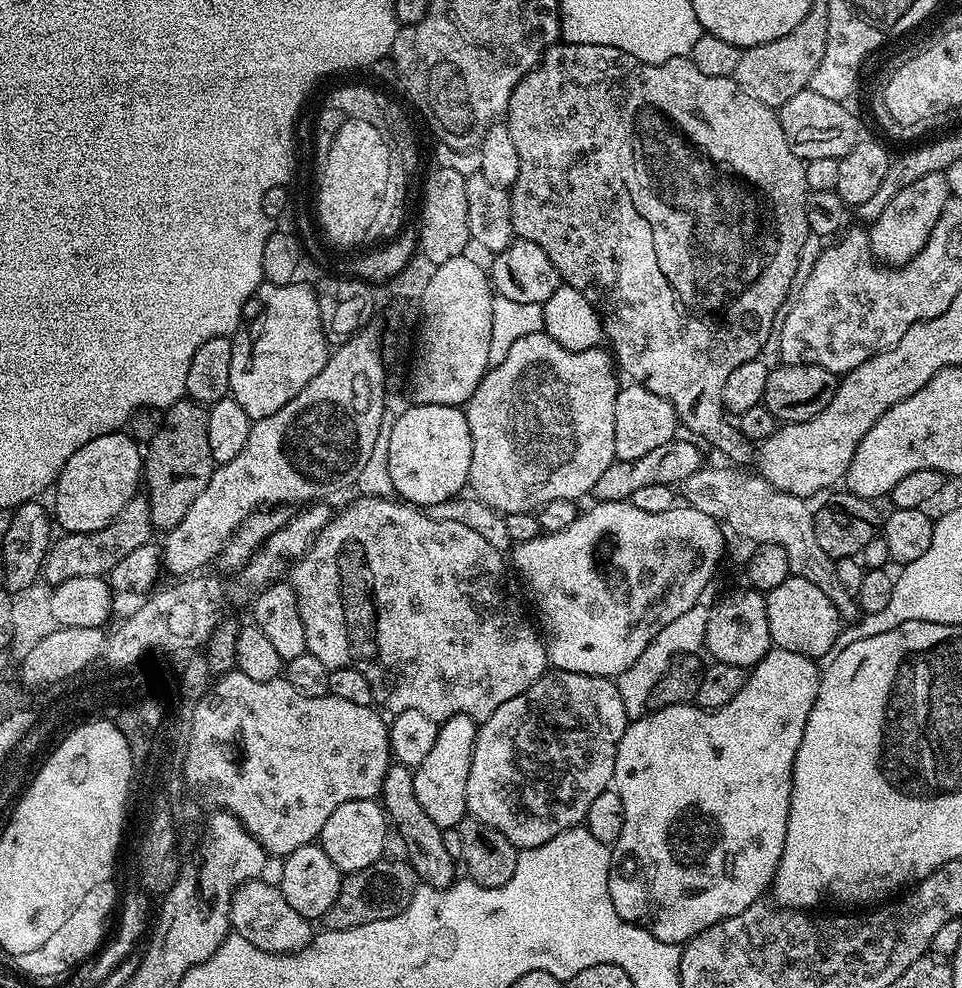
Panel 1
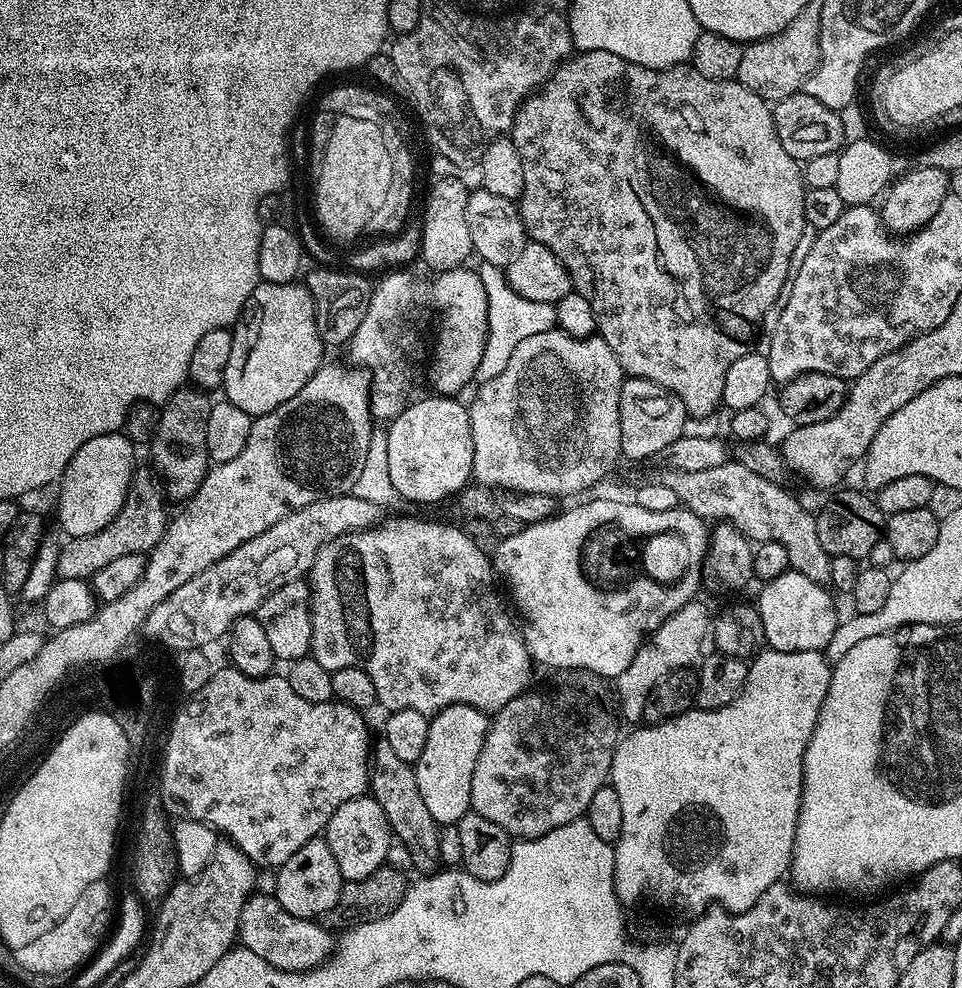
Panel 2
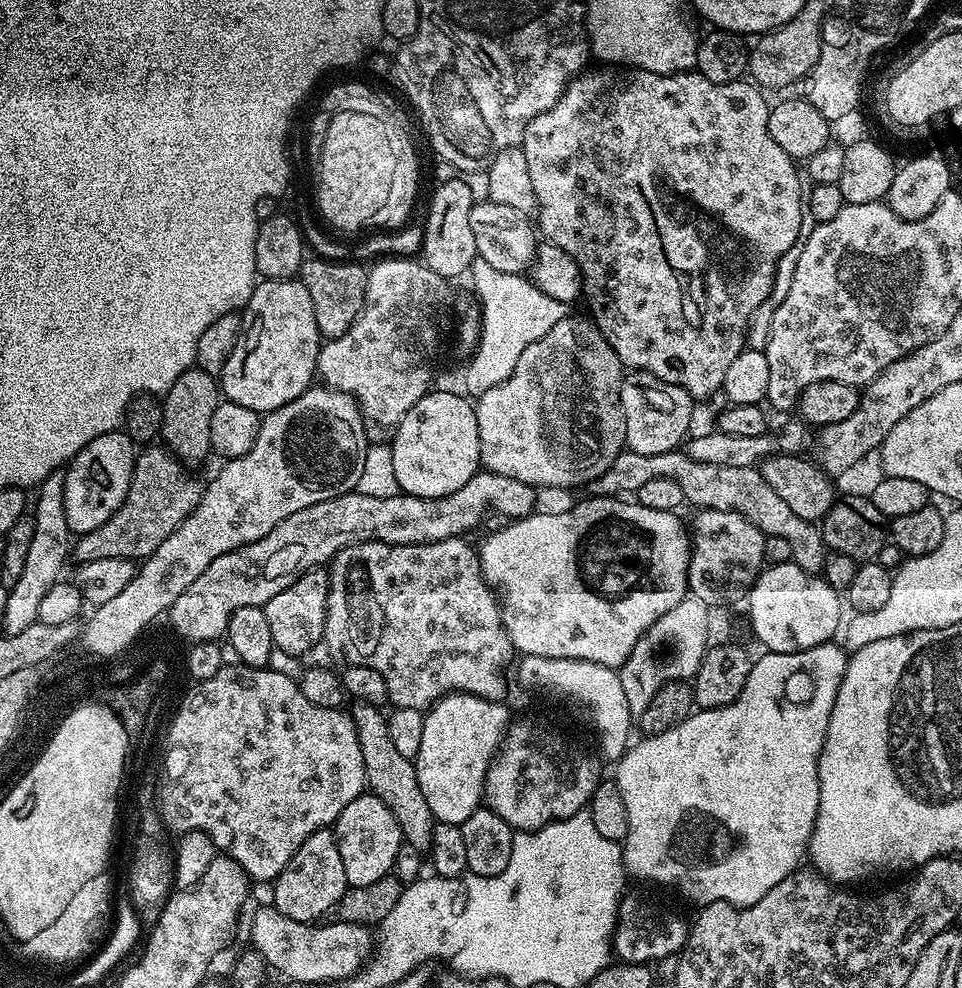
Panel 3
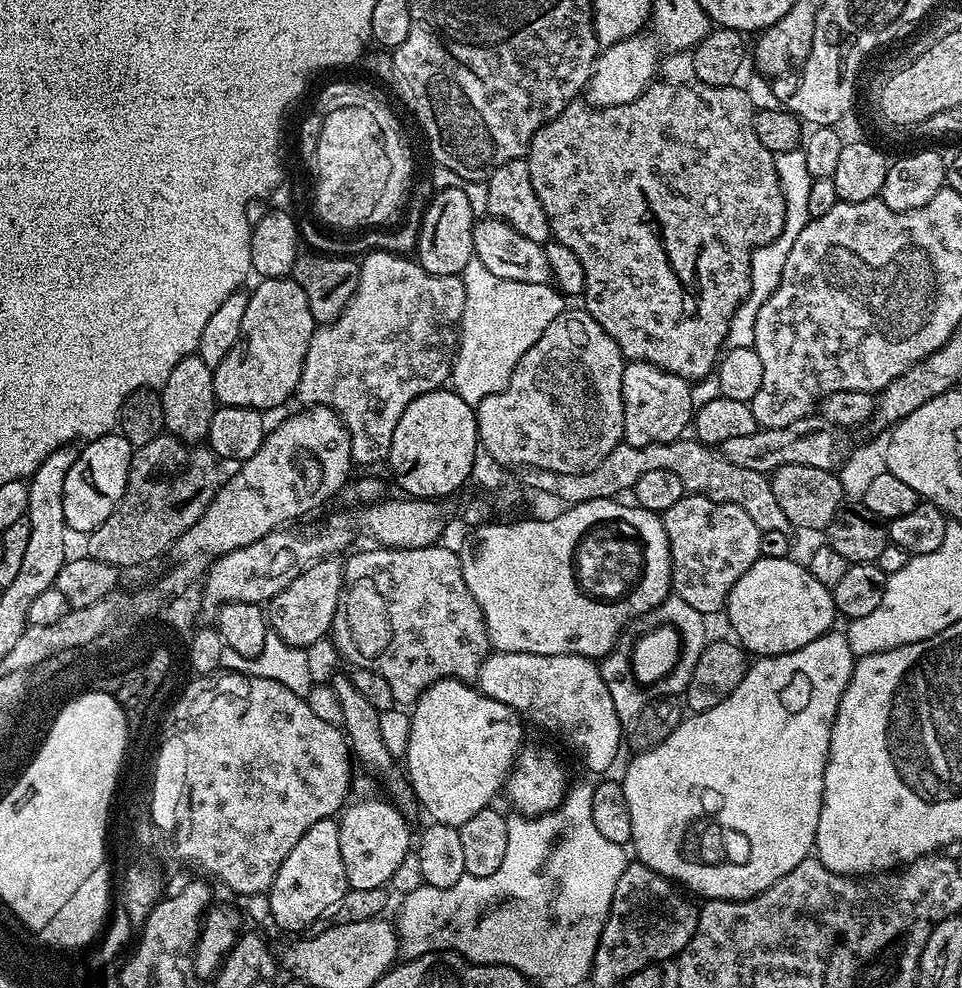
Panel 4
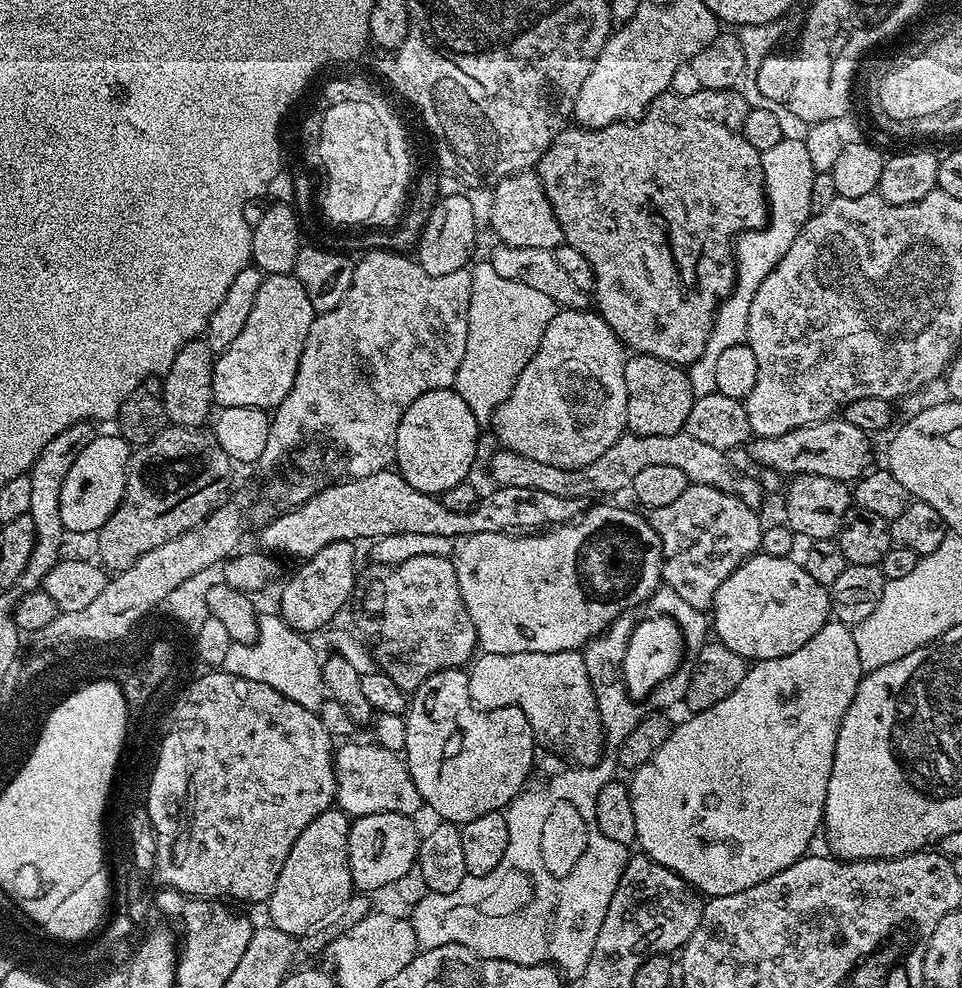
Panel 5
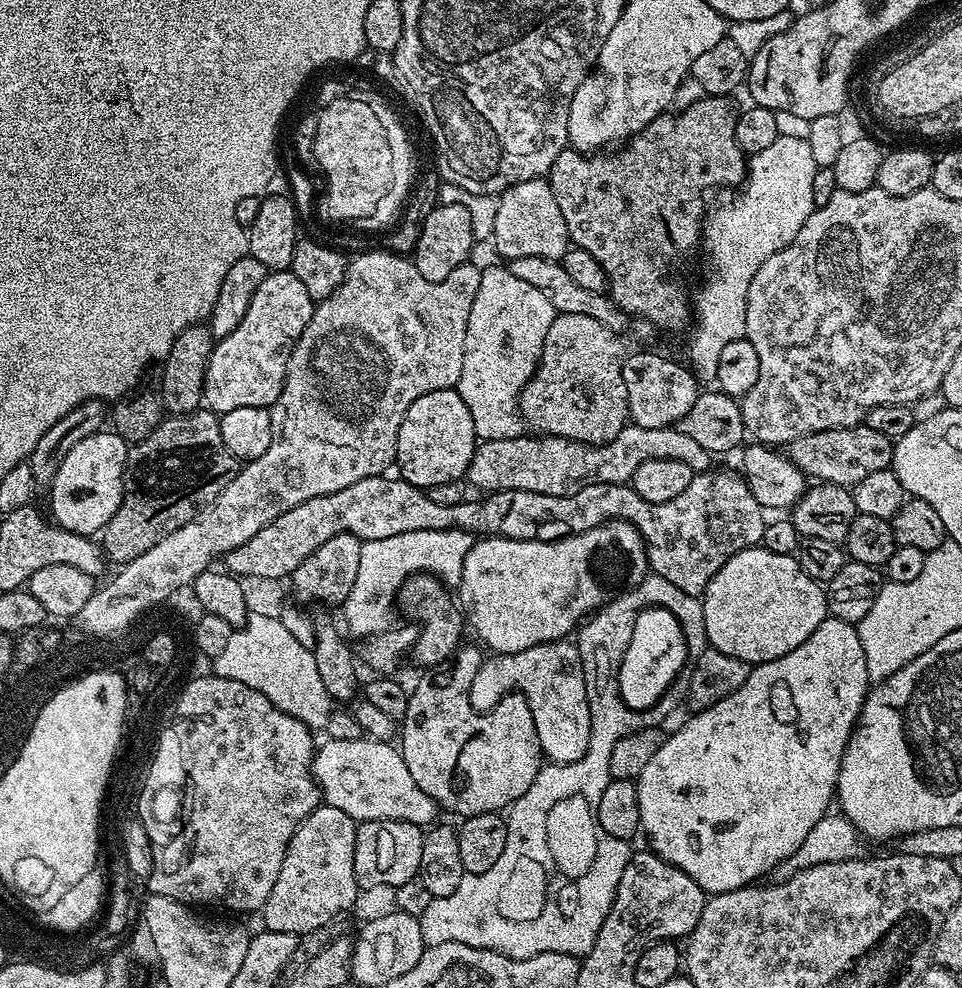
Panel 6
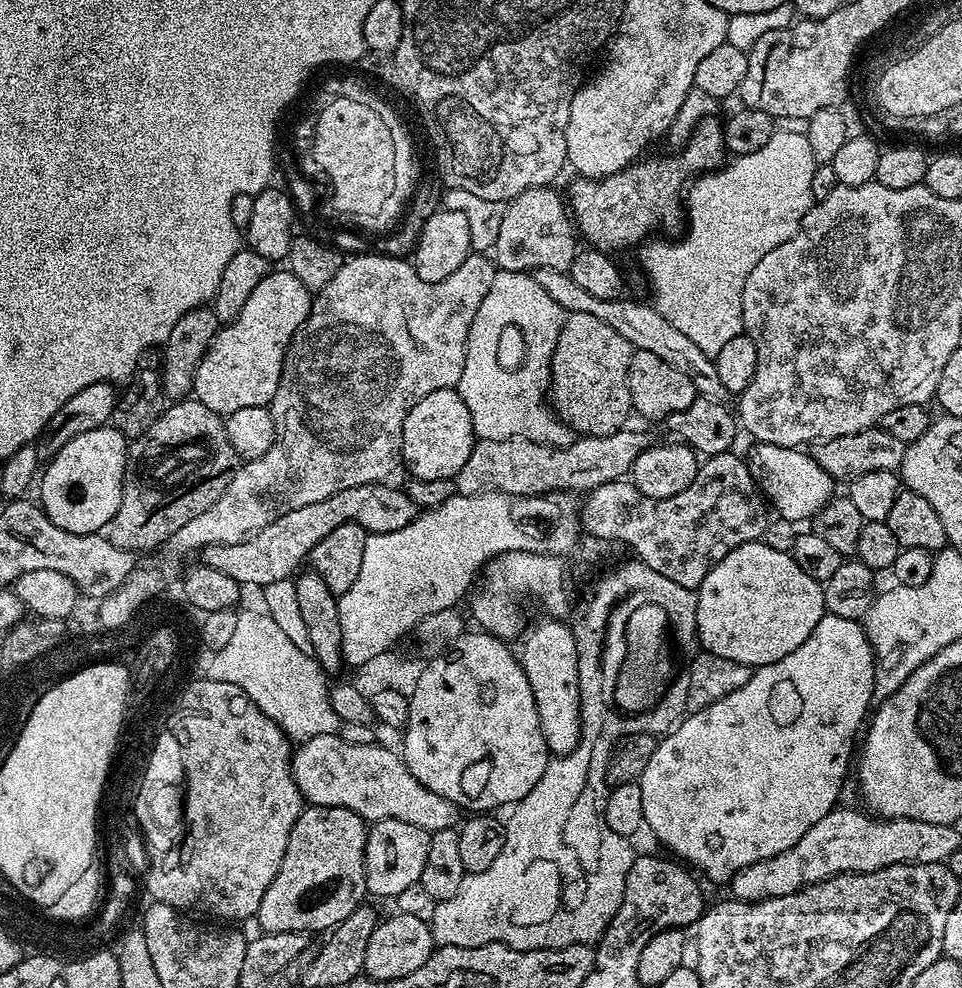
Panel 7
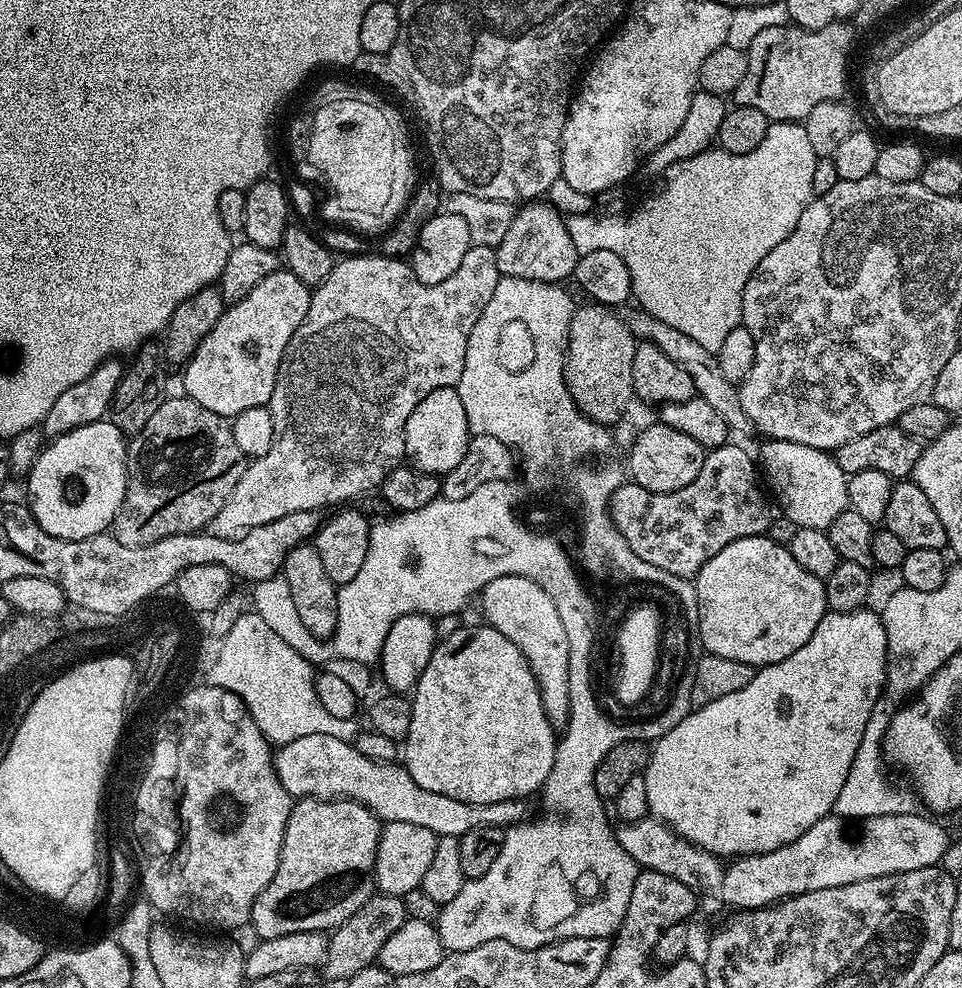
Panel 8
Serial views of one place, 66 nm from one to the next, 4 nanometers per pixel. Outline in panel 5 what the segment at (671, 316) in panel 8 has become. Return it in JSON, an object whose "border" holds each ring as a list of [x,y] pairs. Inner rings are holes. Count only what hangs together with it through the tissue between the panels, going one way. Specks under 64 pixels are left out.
{"border":[[[785,138],[778,146],[770,146],[760,157],[764,171],[764,193],[768,196],[768,219],[763,228],[755,232],[741,232],[734,241],[736,254],[736,285],[732,287],[732,295],[720,303],[716,312],[716,321],[712,327],[710,338],[706,342],[706,350],[702,358],[695,360],[687,369],[691,382],[693,397],[705,396],[716,392],[717,376],[714,369],[718,367],[718,358],[729,346],[738,346],[748,338],[750,326],[750,306],[754,303],[754,294],[758,294],[758,286],[766,282],[766,274],[778,266],[782,254],[790,250],[794,238],[804,228],[804,223],[813,215],[810,202],[812,180],[816,172],[810,166],[810,154],[806,154],[803,139]]]}

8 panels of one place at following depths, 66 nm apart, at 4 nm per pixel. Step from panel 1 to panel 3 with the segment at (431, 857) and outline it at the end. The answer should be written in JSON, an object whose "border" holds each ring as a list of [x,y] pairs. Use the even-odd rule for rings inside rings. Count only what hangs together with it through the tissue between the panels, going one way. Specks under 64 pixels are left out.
{"border":[[[361,700],[355,701],[351,706],[353,707],[350,708],[352,725],[358,736],[358,746],[362,748],[364,779],[371,795],[386,802],[386,810],[394,814],[394,822],[398,822],[398,830],[404,835],[404,843],[409,844],[421,854],[427,853],[431,846],[431,834],[437,821],[432,819],[430,806],[426,806],[422,786],[418,786],[415,763],[402,758],[402,754],[398,754],[390,738],[388,717],[381,709]]]}

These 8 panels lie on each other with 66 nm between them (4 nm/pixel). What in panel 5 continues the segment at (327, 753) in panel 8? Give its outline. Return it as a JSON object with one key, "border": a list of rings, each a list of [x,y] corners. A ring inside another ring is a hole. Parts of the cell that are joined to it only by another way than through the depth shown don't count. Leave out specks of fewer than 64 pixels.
{"border":[[[344,742],[335,749],[332,769],[336,771],[336,799],[341,812],[355,818],[366,814],[402,814],[415,817],[422,808],[418,786],[408,773],[407,763],[381,744]]]}

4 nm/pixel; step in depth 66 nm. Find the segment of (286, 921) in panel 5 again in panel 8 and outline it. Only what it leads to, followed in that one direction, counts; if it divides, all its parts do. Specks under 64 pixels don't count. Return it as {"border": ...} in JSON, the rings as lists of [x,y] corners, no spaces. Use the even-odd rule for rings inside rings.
{"border":[[[297,799],[286,822],[278,870],[274,870],[270,886],[258,894],[252,907],[251,923],[260,939],[282,938],[282,934],[302,934],[302,930],[327,933],[346,922],[354,910],[366,906],[366,902],[377,891],[376,851],[381,827],[382,821],[373,812],[353,800]]]}

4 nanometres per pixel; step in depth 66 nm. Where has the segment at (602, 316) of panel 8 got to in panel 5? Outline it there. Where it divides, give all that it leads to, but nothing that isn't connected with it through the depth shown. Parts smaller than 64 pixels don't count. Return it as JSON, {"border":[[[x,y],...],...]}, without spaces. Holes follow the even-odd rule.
{"border":[[[578,308],[556,311],[554,318],[550,318],[550,326],[546,326],[546,334],[542,334],[542,342],[538,342],[538,350],[534,354],[534,358],[530,358],[530,362],[526,362],[526,370],[522,370],[522,374],[518,374],[518,382],[514,382],[514,390],[510,390],[510,398],[506,398],[506,402],[502,402],[502,406],[498,406],[498,410],[492,415],[490,427],[496,431],[496,436],[500,439],[499,447],[522,454],[526,458],[534,458],[536,462],[546,462],[550,466],[559,468],[581,468],[594,462],[594,458],[602,458],[602,454],[606,454],[606,450],[610,450],[610,446],[614,446],[614,442],[618,442],[618,438],[625,435],[628,426],[625,359],[626,349],[623,342],[617,338],[614,330],[610,330],[608,323],[595,311]]]}

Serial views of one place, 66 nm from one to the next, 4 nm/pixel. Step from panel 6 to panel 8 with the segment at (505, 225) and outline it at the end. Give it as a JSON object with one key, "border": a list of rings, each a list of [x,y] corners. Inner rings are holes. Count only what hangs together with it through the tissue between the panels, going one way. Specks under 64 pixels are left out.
{"border":[[[528,202],[517,211],[516,217],[510,222],[510,230],[506,230],[506,238],[496,249],[496,261],[501,276],[510,278],[526,278],[539,284],[560,284],[571,277],[576,270],[576,263],[581,255],[577,252],[574,242],[570,242],[570,230],[566,230],[566,219],[556,208],[544,202]]]}

